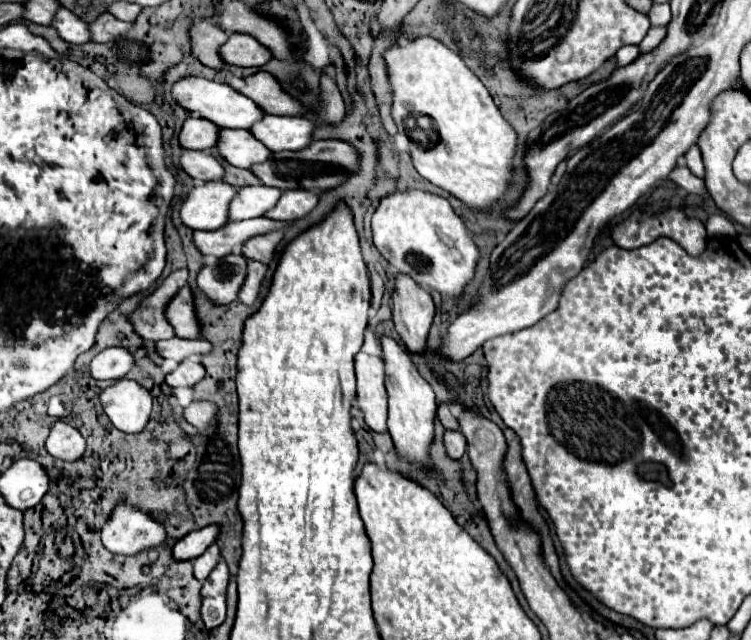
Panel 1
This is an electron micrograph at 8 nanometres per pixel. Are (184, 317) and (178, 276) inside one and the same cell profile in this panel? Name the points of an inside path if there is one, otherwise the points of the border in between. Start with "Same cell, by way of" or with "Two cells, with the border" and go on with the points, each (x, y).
Two cells, with the border (174, 337), (174, 331), (171, 329), (170, 324), (167, 323), (164, 310), (166, 309), (167, 301), (170, 301), (170, 298), (180, 288), (187, 285)

